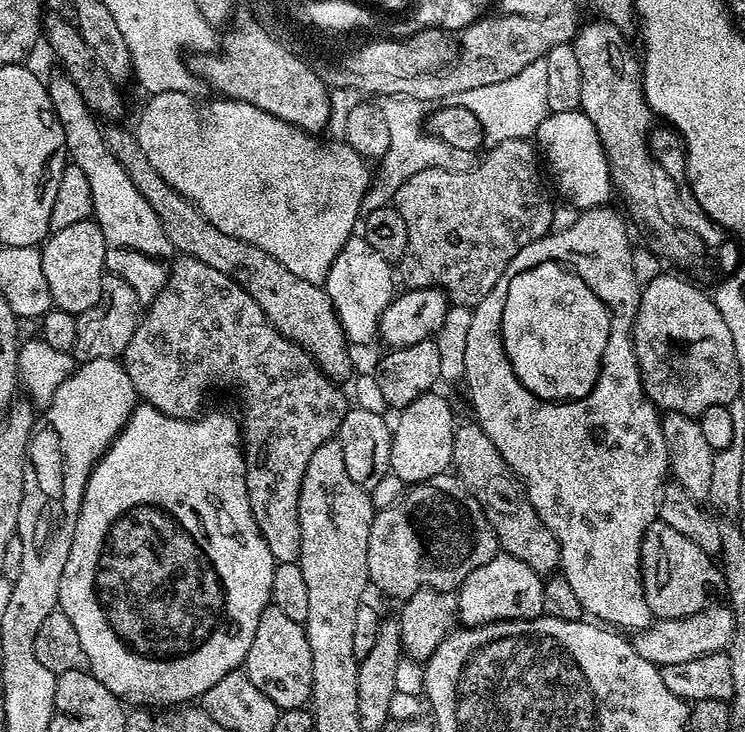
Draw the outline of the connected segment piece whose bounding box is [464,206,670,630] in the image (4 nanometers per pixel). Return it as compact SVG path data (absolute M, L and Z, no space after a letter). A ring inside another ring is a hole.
M612 206L585 208L573 219L570 227L553 230L549 232L548 235L542 237L541 240L530 242L530 246L522 246L522 250L518 250L518 254L514 254L510 266L506 266L502 278L498 278L494 290L490 290L490 294L486 294L486 298L482 298L482 302L471 309L472 317L469 318L468 329L464 332L464 380L468 383L468 396L472 399L473 410L476 411L476 416L474 416L475 423L480 424L482 430L486 430L486 438L490 438L490 442L494 442L498 454L502 454L502 458L508 464L509 468L511 468L522 481L524 493L530 498L534 510L539 514L544 525L552 531L554 538L560 544L559 571L566 578L566 582L570 582L570 587L573 588L574 595L578 598L578 602L582 602L585 613L587 613L593 621L603 622L605 625L611 626L616 630L625 630L624 628L643 630L652 623L654 617L644 597L642 574L640 573L640 543L648 527L657 523L660 514L662 490L670 476L670 465L668 462L668 451L666 450L666 438L663 437L663 426L661 424L662 416L656 405L653 404L652 400L646 394L644 384L640 380L640 367L638 366L636 351L632 348L632 323L636 320L636 315L638 314L642 285L638 282L636 271L632 265L632 250L634 244L633 241L628 241L629 225L626 223L625 217L623 215L621 216L622 217L612 209ZM536 268L548 268L549 271L554 268L559 268L561 271L569 269L573 274L577 275L582 282L586 282L586 286L589 288L592 296L597 297L599 301L602 302L602 306L608 308L608 311L611 312L609 338L606 340L604 361L600 368L600 378L594 382L593 389L580 400L559 401L547 400L546 398L539 397L538 394L534 394L533 390L530 390L528 384L524 383L523 377L520 376L520 372L517 372L516 365L514 365L514 361L512 361L511 352L509 351L511 338L506 322L508 292L512 292L512 284L516 284L516 280L520 280L520 276L528 276L528 272L536 272Z

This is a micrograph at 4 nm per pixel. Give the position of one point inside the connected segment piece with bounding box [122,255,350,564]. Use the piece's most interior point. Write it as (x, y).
(201, 330)

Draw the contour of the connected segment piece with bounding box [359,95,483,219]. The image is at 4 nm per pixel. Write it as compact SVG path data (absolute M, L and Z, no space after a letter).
M402 95L376 96L374 103L385 115L386 126L389 127L390 146L387 152L379 159L376 179L373 181L365 196L359 202L359 217L364 219L376 210L387 207L396 197L399 186L406 182L413 174L421 170L442 169L454 173L466 173L476 170L481 165L483 157L472 150L459 149L458 146L447 145L432 133L424 132L428 109L425 101L406 98Z

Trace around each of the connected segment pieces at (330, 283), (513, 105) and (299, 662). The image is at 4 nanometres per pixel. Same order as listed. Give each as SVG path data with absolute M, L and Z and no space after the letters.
M360 234L353 235L334 258L326 281L326 291L336 307L344 335L353 345L368 344L372 339L377 339L382 314L394 299L392 268L390 261L382 258L382 254L378 254L378 250L374 250L374 246L370 246L370 242L366 242Z
M544 59L530 60L526 70L518 70L518 74L502 82L466 90L454 100L466 106L466 110L470 110L478 122L482 122L484 138L489 145L535 137L538 126L542 126L550 114L546 102L546 62Z
M274 606L262 610L258 618L258 630L254 630L254 642L242 665L250 682L270 698L277 708L303 708L312 699L312 659L310 642L303 624L294 622L287 614L282 614Z

